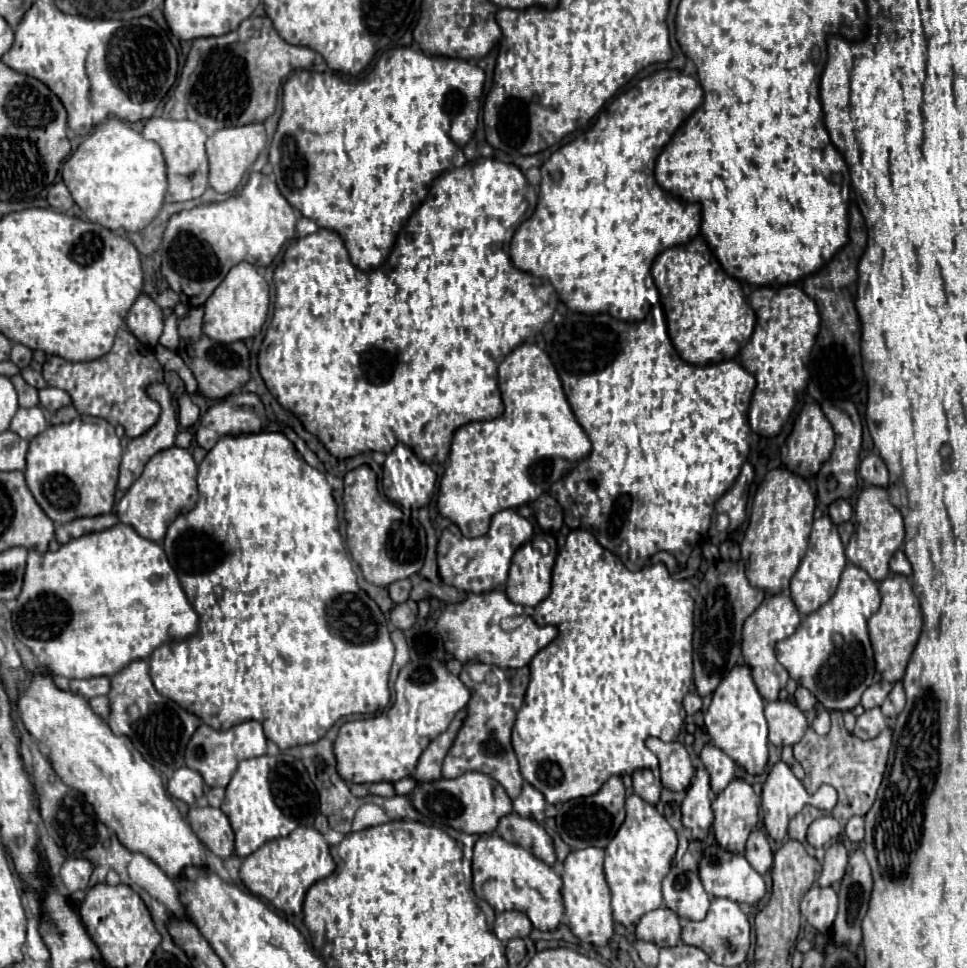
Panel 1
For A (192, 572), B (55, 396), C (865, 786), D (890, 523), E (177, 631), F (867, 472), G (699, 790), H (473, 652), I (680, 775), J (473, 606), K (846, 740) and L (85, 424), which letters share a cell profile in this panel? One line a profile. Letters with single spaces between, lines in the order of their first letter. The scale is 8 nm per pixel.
A
B
C K
D
E
F
G
H J
I
L

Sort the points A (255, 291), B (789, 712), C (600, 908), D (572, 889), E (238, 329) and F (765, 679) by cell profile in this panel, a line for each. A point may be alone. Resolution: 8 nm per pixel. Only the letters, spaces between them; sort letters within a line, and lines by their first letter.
A E
B
C D
F

